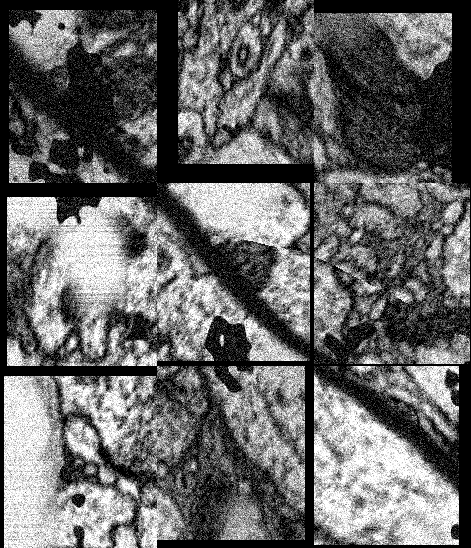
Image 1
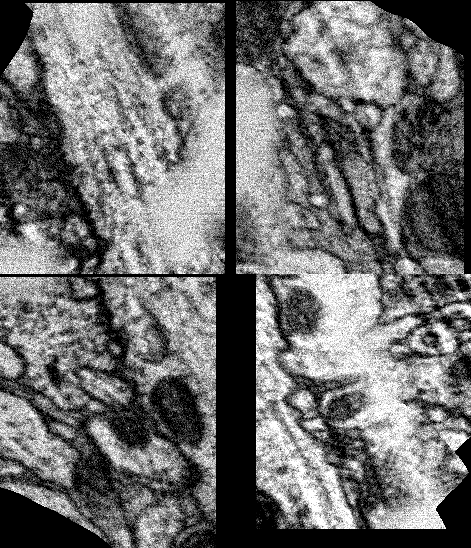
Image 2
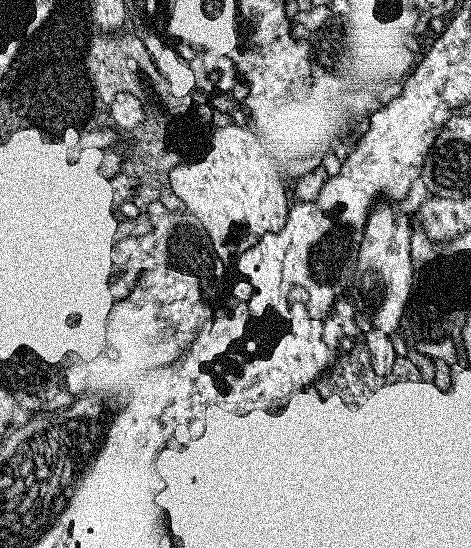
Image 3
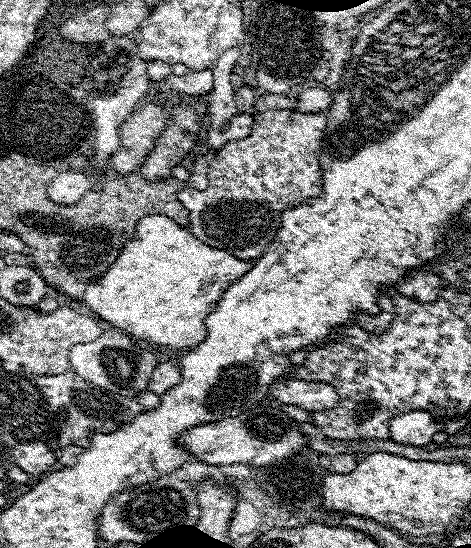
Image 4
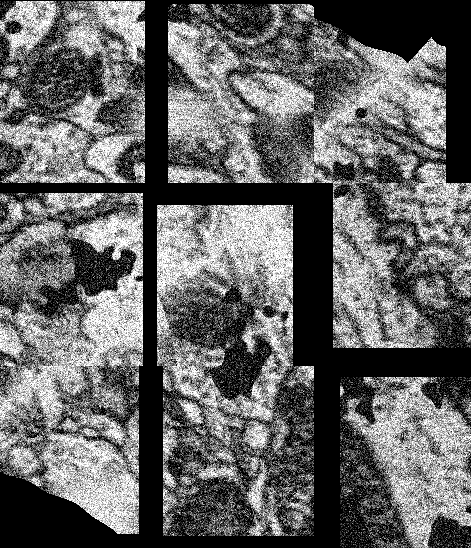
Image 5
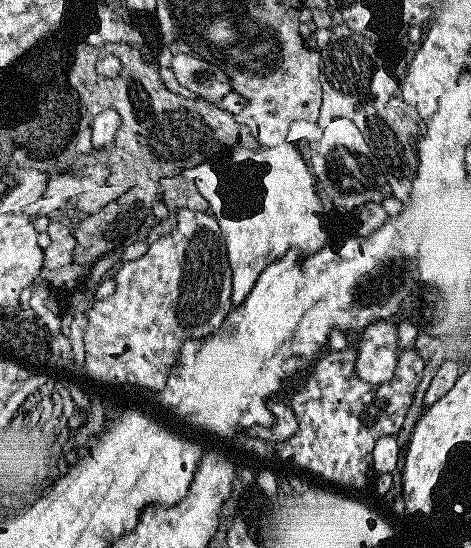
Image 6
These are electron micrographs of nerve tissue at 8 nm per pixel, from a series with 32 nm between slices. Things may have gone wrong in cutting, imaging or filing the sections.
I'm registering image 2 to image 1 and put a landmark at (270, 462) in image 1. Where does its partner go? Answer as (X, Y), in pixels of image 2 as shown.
(69, 131)

